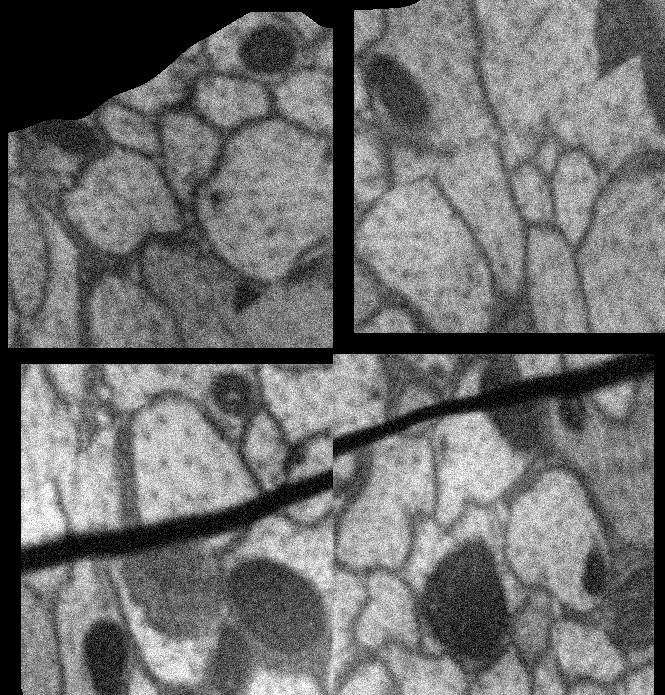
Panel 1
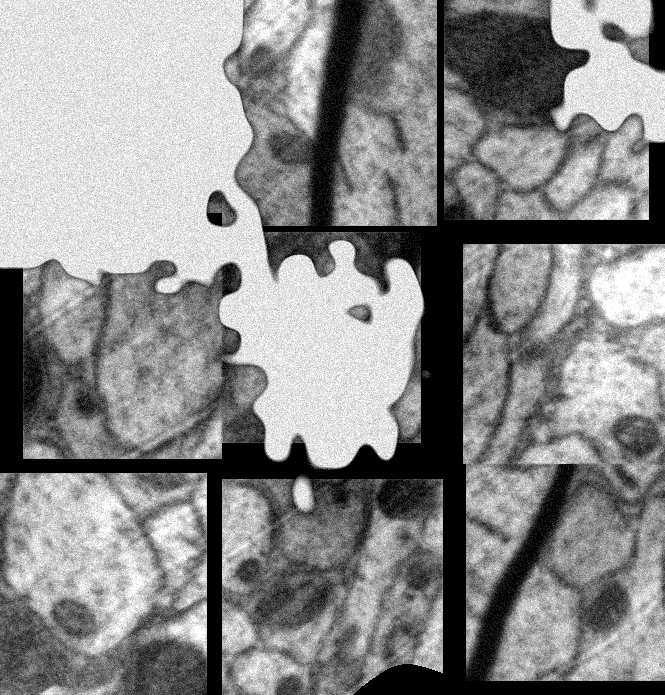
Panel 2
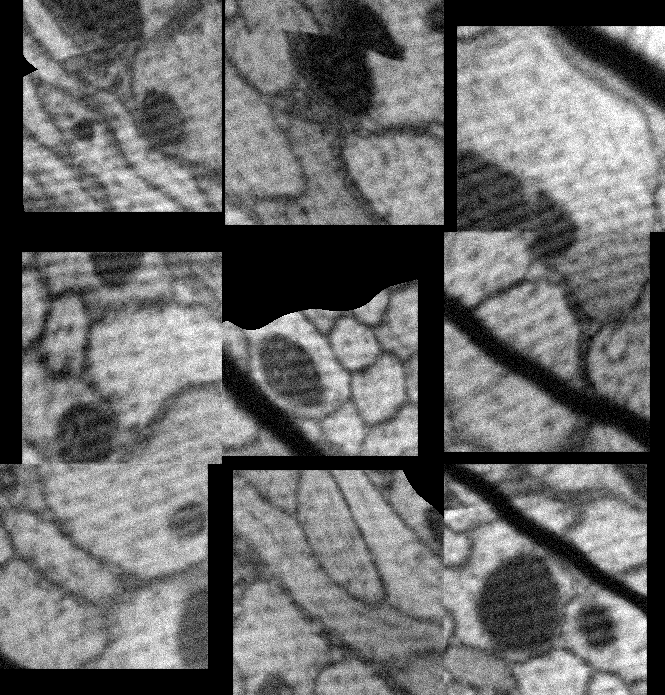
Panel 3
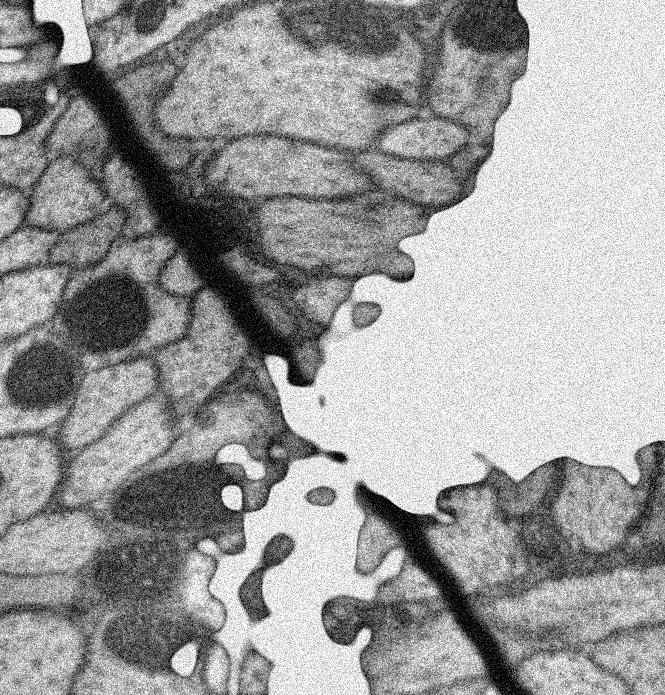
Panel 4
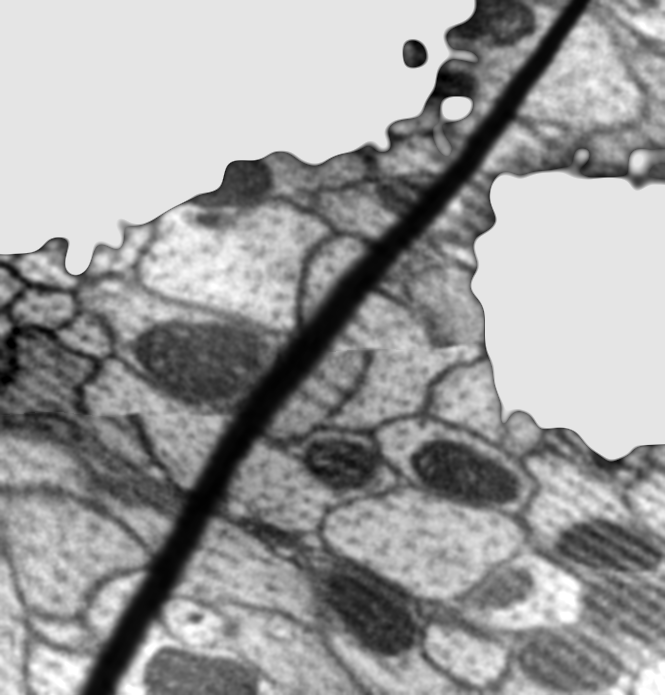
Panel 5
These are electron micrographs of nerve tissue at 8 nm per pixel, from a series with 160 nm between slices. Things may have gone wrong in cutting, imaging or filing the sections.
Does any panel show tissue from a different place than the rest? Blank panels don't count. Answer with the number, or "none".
none

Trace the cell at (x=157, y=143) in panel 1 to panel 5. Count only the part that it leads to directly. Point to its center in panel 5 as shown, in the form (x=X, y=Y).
(x=88, y=338)

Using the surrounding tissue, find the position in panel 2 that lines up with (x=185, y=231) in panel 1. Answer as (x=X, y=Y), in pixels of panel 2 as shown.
(x=242, y=78)

